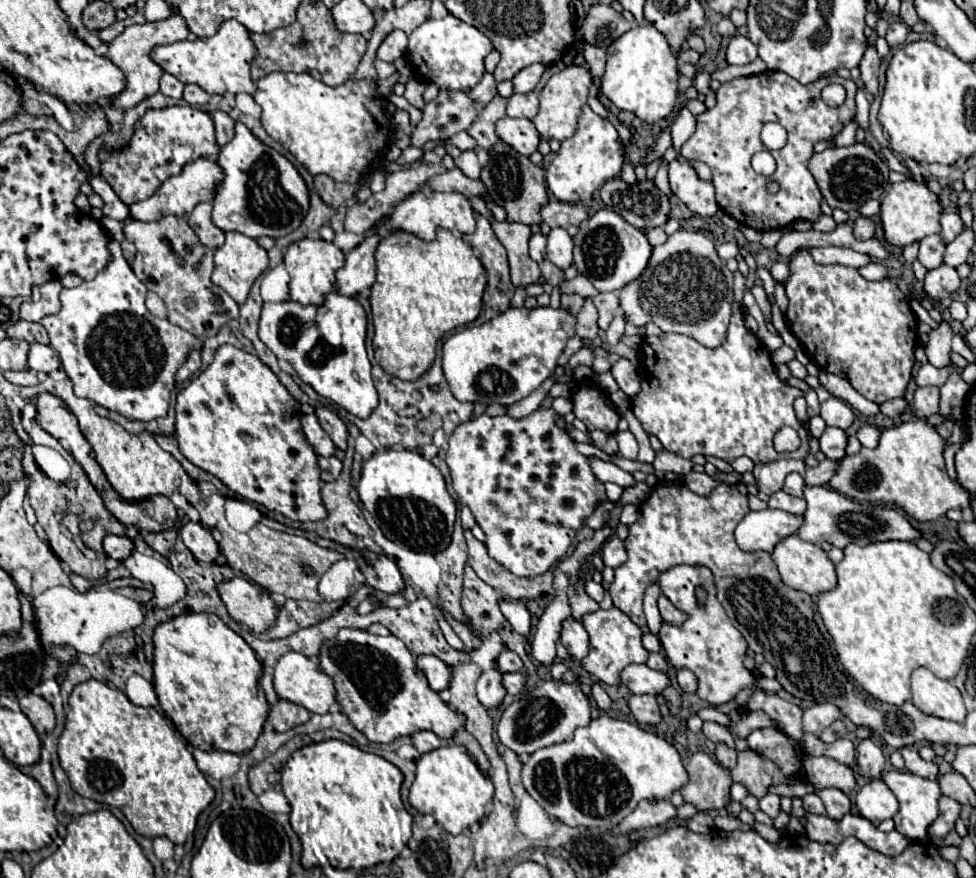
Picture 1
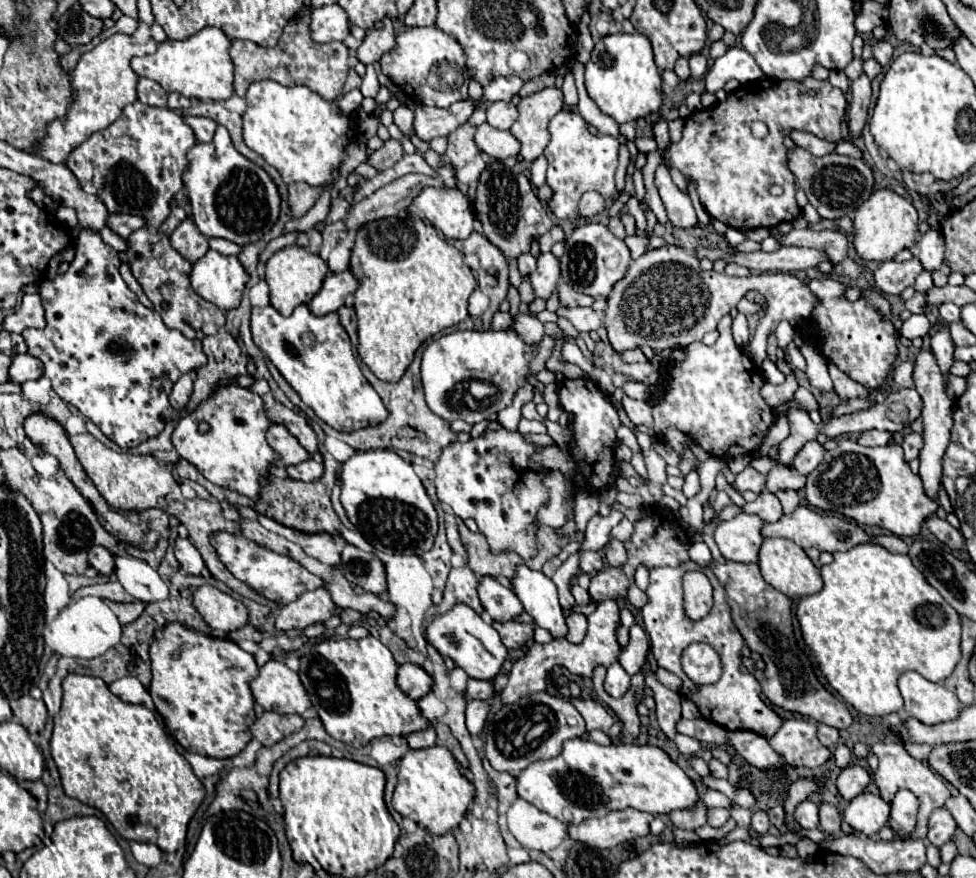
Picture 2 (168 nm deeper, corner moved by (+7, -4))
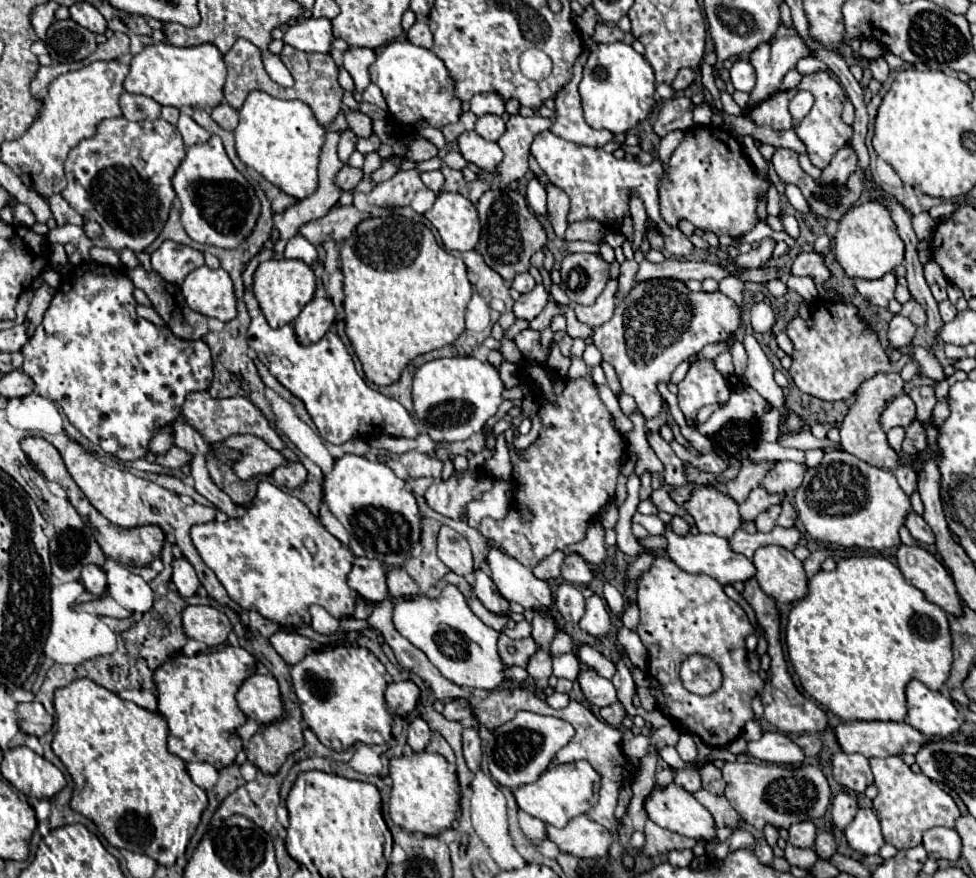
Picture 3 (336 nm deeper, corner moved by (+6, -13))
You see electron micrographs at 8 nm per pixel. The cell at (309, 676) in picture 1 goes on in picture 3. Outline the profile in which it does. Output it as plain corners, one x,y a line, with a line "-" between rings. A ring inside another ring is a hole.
250,675
238,689
236,701
242,713
256,719
260,725
268,725
284,713
282,695
272,675

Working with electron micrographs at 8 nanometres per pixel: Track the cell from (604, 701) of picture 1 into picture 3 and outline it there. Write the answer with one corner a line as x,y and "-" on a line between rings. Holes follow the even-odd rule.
554,691
549,697
546,698
546,702
554,709
561,709
568,705
569,696
565,693
559,693

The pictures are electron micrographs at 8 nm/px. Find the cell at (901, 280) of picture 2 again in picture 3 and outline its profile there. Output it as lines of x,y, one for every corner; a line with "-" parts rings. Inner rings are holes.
888,273
876,281
868,279
854,279
854,289
858,295
862,295
868,303
876,307
886,307
890,299
894,299
894,289
896,289
896,277
894,273

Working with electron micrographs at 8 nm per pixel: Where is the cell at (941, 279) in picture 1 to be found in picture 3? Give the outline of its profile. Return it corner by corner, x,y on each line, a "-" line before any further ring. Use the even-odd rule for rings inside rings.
894,315
888,327
888,343
894,349
902,349
904,345
908,345
912,341
916,333
916,327
912,327
912,323
908,323
908,319

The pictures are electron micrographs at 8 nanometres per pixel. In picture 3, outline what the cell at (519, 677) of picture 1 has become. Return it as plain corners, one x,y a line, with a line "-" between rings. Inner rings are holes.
462,701
460,703
446,703
442,715
446,719
450,719
450,721
464,721
464,719
472,717
472,713
468,711
468,707

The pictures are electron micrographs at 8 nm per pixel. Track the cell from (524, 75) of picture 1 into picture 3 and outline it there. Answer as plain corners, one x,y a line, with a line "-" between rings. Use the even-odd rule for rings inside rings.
480,93
480,95
474,95
470,99
470,111
476,117
482,117
486,113
502,115
504,113
504,105
506,105
506,101
500,99
500,95
492,95
492,93

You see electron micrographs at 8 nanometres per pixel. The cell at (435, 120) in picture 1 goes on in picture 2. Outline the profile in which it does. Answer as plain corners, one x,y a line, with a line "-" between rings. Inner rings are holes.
387,140
379,150
375,150
371,156
369,156
369,164
373,164
375,168
381,168
381,170
387,170
391,168
395,162
399,162
403,158
403,146
399,140

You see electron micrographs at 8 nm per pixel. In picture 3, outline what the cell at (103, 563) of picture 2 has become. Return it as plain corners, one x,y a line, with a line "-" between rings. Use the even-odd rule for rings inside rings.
86,565
80,575
80,583
84,585
86,591
94,595
104,595
106,593
106,573
98,565

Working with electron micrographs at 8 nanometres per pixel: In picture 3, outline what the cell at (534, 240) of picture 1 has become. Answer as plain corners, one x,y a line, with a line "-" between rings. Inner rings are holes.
520,273
520,275
516,275
516,279
514,279
514,283
512,283
512,287
518,291
518,293
528,293
528,291
532,291
534,289
534,279
532,279
532,275
530,273

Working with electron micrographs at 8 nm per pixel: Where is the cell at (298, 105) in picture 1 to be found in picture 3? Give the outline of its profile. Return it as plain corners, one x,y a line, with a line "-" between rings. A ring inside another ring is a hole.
252,91
238,111
236,153
242,163
294,199
310,197
318,187
318,155
324,145
324,127
316,123
312,109
302,101
282,101
264,91

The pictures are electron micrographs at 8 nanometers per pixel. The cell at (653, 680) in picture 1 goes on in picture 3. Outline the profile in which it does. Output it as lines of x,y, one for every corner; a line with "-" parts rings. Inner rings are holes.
592,667
578,673
578,683
580,683
580,689
590,705
606,707
606,705
612,705
618,701
612,681
598,675
596,669
592,669

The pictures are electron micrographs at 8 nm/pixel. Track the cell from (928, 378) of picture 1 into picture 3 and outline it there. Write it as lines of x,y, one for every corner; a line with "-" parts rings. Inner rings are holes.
876,373
874,377
866,379
858,389
856,389
856,399
850,405
844,421
840,423
840,437
842,437
842,447
846,453
866,461
868,465
880,467
880,469
888,469
894,471
898,467
898,453
888,445
886,433
880,427
878,417
882,415
882,411
886,409
888,401
896,395
904,393
904,381
898,373

